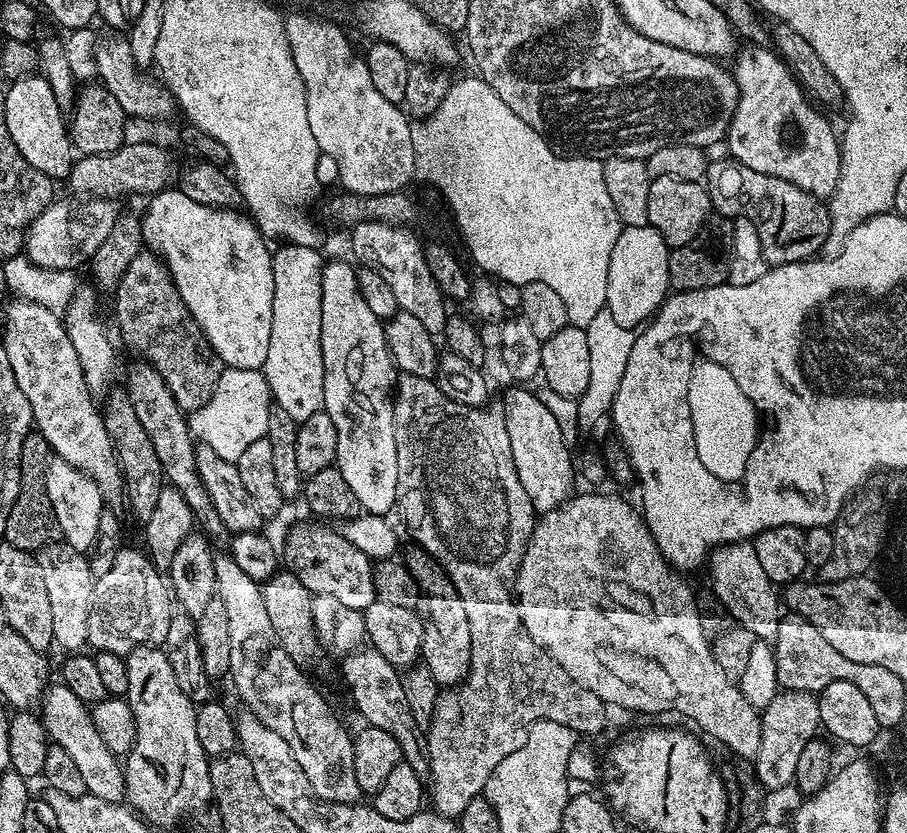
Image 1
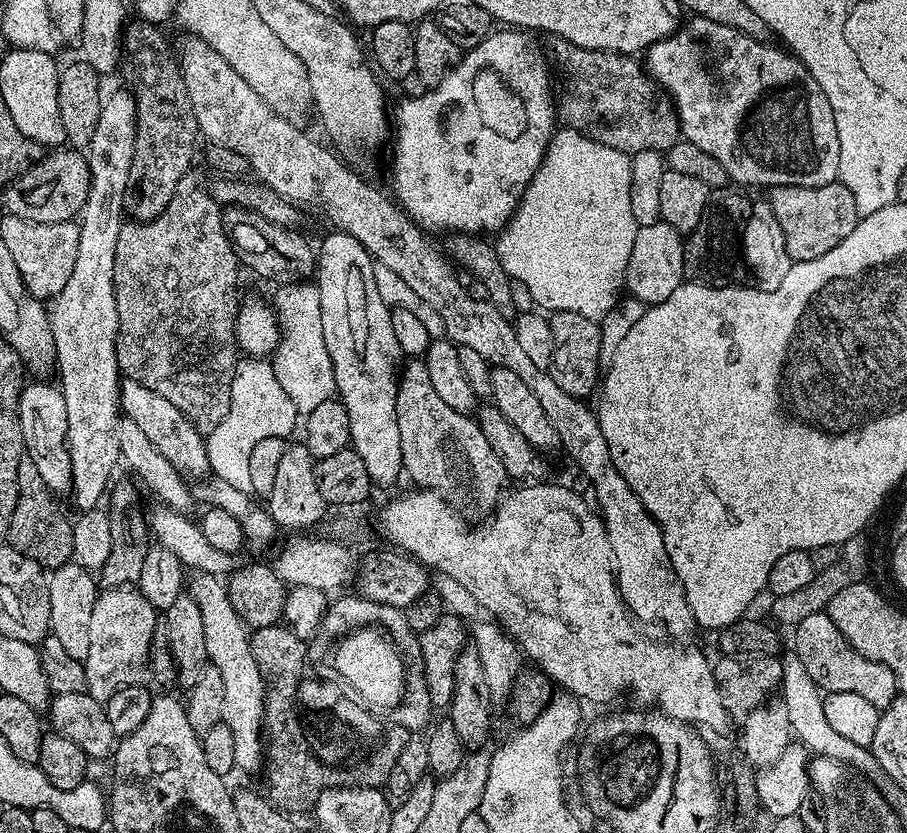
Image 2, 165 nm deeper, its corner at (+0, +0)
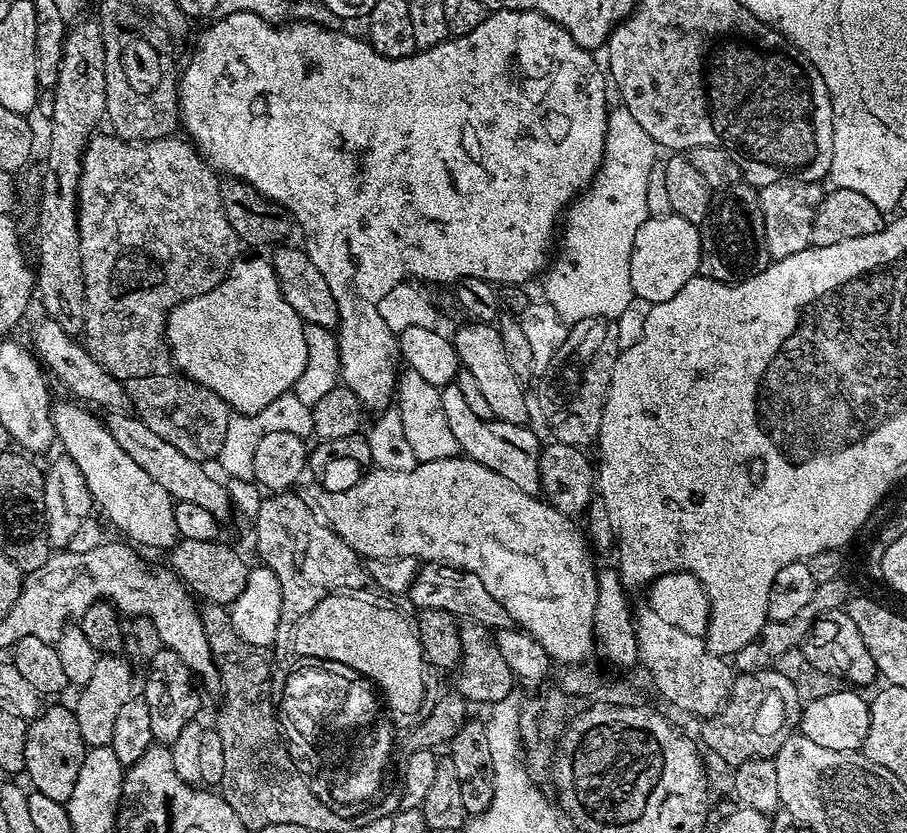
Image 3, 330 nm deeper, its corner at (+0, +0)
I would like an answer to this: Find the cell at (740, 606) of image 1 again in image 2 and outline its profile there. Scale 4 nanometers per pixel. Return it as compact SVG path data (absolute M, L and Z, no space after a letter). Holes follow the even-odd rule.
M788 648L788 651L779 657L779 662L782 668L779 687L780 699L786 706L786 716L797 741L815 757L832 756L836 760L843 761L844 764L851 765L852 768L859 770L875 781L883 781L885 779L884 771L878 760L874 758L871 749L859 746L856 742L848 741L847 737L843 737L842 734L831 729L830 722L826 719L823 693L808 675L806 666L798 658L795 649Z

